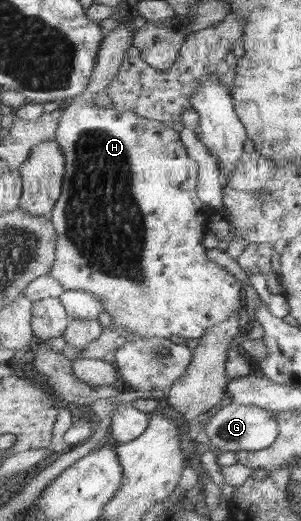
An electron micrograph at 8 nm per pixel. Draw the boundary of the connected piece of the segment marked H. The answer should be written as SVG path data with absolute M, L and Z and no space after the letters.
M132 25L123 26L115 28L103 39L92 83L81 95L75 98L75 102L64 109L63 116L61 116L56 140L61 144L63 154L65 154L66 176L63 180L63 193L50 215L50 219L57 228L57 259L55 259L49 274L55 280L59 280L65 290L81 290L95 294L99 300L103 300L103 311L109 313L112 322L123 326L129 332L135 332L136 337L159 336L169 339L171 335L176 335L183 337L185 340L199 339L213 325L225 322L237 311L243 311L245 291L242 291L243 283L235 277L235 274L225 269L225 267L221 267L219 263L211 261L207 255L208 249L203 248L203 245L201 245L204 235L203 230L207 229L209 215L214 211L199 197L199 163L189 155L179 131L175 131L168 123L145 119L137 115L137 113L133 113L133 111L121 112L114 107L104 108L96 104L96 97L107 93L112 81L119 74L123 61L125 61L127 50L131 45L134 45L135 34L136 30Z

